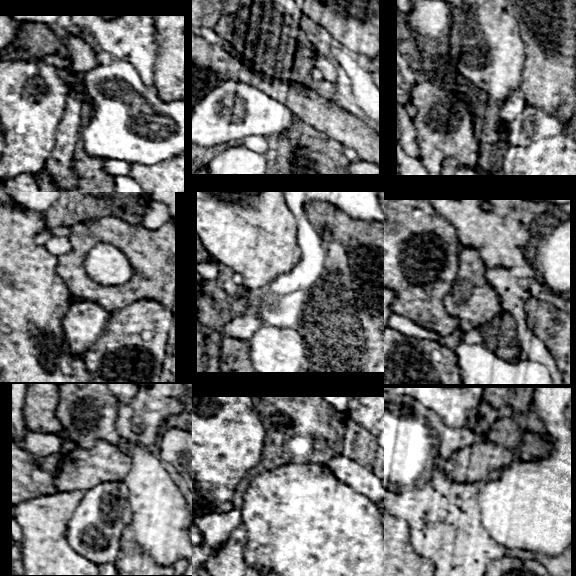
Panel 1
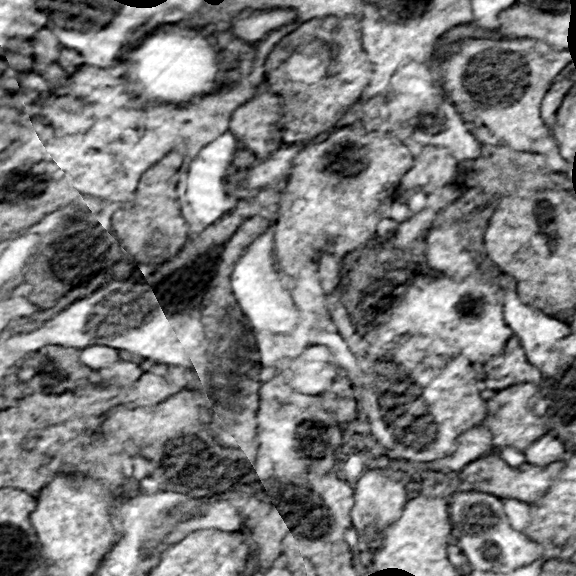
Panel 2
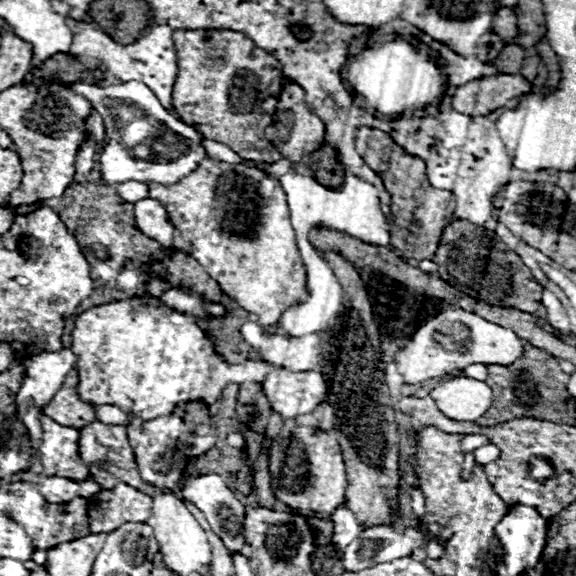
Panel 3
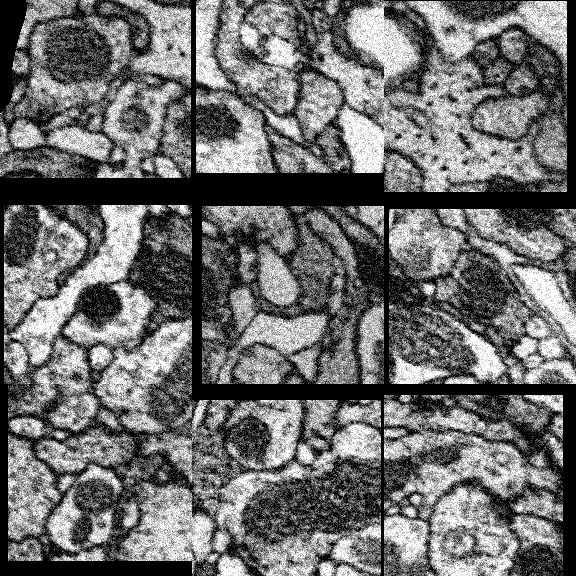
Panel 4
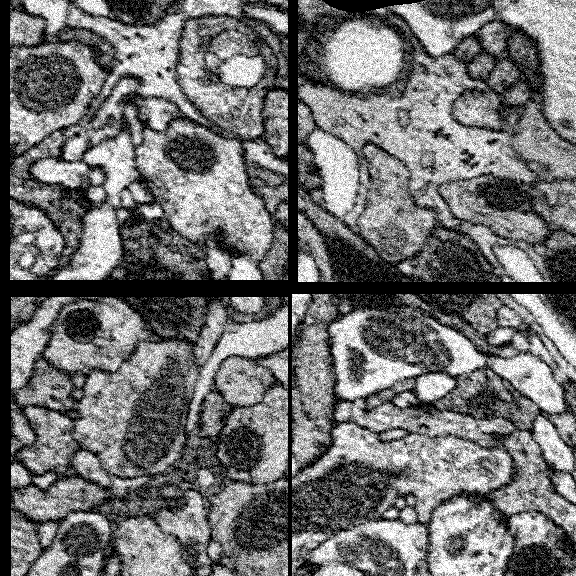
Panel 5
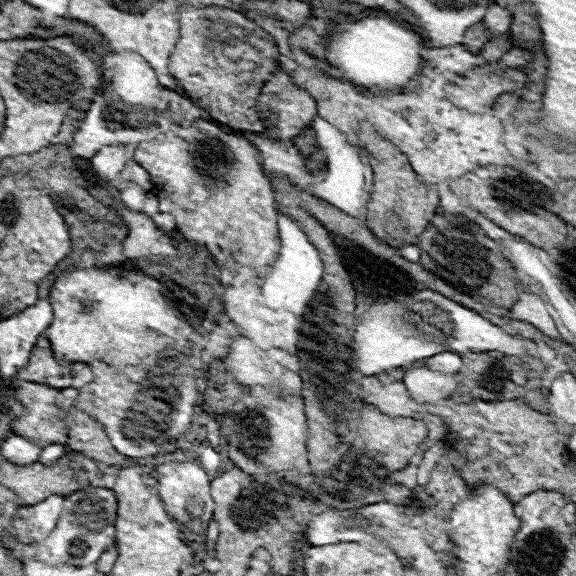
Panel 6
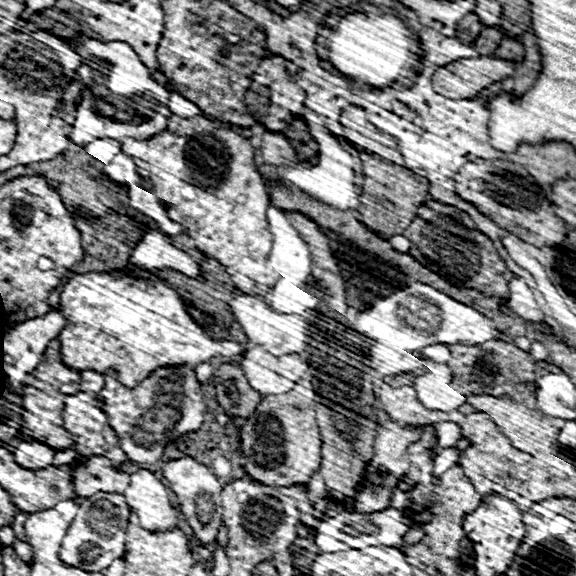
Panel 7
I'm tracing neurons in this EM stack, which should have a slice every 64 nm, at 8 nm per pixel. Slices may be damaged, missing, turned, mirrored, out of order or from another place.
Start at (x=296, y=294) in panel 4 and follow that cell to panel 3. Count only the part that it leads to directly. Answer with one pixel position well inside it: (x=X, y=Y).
(x=300, y=353)

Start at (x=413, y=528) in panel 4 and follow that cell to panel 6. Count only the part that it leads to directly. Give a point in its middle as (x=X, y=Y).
(x=399, y=529)

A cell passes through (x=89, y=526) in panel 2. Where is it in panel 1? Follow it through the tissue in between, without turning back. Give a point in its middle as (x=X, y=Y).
(x=85, y=322)

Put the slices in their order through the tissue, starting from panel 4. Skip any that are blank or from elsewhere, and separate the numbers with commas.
4, 5, 2, 6, 7, 3, 1

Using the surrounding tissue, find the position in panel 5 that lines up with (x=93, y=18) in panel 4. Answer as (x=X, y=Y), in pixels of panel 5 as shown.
(x=63, y=46)

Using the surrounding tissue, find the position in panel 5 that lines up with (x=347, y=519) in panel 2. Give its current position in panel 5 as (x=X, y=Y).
(x=215, y=532)

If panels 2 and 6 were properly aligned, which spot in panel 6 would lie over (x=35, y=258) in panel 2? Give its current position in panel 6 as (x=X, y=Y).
(x=504, y=263)

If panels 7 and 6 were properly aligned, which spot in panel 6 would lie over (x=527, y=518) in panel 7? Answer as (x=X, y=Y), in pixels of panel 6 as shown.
(x=517, y=511)

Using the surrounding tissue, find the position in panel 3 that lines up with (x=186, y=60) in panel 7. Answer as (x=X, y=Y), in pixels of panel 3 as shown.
(x=204, y=100)

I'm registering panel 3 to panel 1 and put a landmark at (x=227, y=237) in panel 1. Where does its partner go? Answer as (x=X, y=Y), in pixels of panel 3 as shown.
(x=243, y=279)

